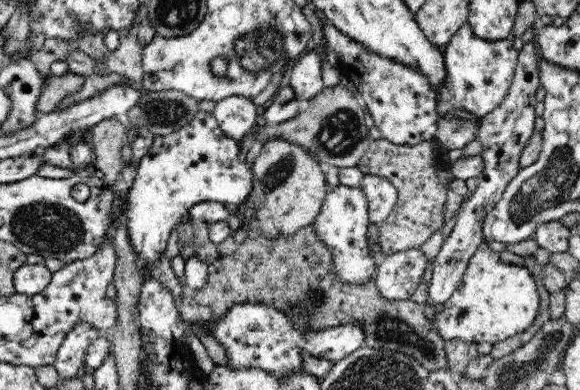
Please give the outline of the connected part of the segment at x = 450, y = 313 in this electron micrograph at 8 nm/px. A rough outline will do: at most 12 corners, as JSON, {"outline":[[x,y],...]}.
{"outline":[[481,244],[433,325],[500,343],[538,316],[536,279]]}

